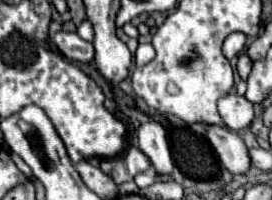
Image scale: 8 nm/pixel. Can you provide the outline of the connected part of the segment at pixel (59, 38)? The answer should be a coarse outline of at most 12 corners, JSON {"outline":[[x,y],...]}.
{"outline":[[56,32],[52,40],[68,60],[88,64],[94,46],[76,32]]}

